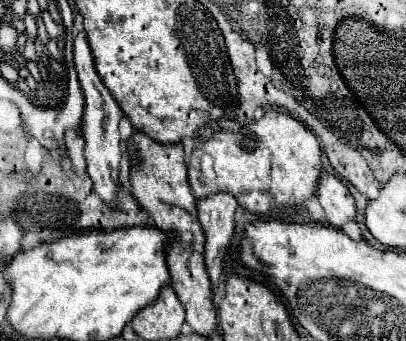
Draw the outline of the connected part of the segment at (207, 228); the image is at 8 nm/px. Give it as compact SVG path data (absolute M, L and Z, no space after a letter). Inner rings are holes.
M216 193L208 199L198 201L198 221L200 221L204 237L206 237L204 263L206 263L206 271L208 271L214 295L218 293L218 281L220 281L220 275L222 275L222 263L224 263L226 247L228 247L228 243L232 241L232 235L234 235L234 213L236 213L236 209L238 209L238 203L228 193Z

